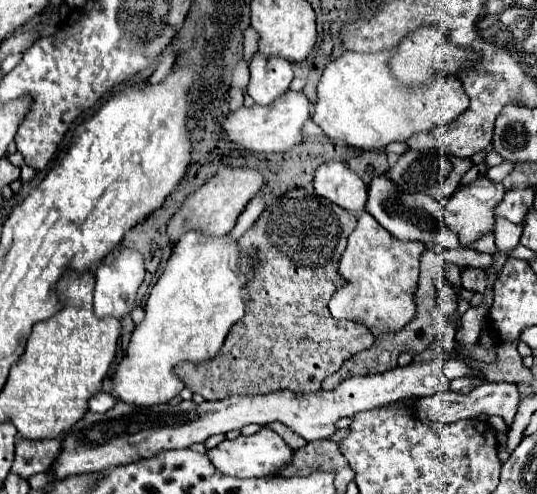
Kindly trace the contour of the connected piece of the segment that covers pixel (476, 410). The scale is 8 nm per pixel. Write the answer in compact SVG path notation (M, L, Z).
M482 383L480 387L472 389L466 395L454 393L454 391L442 391L442 393L434 393L428 397L414 397L410 409L414 411L414 417L418 421L454 423L460 419L478 417L480 413L486 413L486 415L500 415L506 421L506 425L510 427L514 423L518 401L520 401L520 393L518 393L518 387L514 383Z

